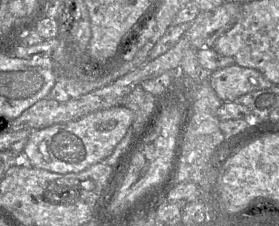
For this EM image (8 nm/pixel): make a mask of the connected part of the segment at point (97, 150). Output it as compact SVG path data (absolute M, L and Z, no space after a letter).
M125 106L98 110L71 122L55 124L32 132L21 153L21 161L37 169L66 174L81 172L107 158L125 137L134 121L134 112Z

